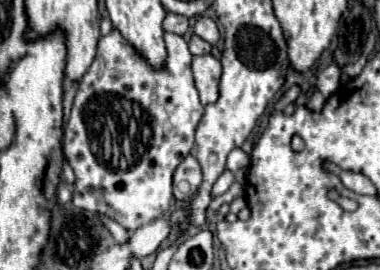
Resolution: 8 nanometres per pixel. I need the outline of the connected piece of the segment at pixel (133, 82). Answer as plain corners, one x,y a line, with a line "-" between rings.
114,28
110,34
102,36
98,40
96,58
80,80
68,128
64,132
64,158
76,174
72,204
82,210
106,214
128,232
168,212
172,204
172,174
190,154
194,146
194,130
204,112
194,88
190,70
192,54
186,40
178,34
164,32
164,42
168,52
166,60
160,68
154,68
122,38
120,30

